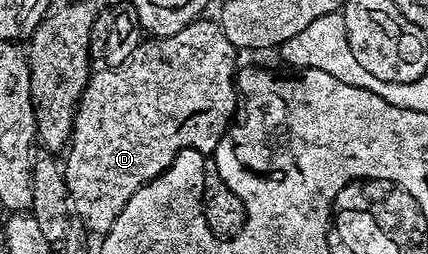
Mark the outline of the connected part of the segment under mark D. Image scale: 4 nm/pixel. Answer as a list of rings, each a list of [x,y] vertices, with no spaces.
[[[203,16],[173,36],[144,41],[125,65],[96,69],[92,73],[79,102],[71,145],[65,154],[72,207],[92,235],[102,236],[111,230],[133,192],[149,184],[158,174],[164,174],[181,151],[199,150],[204,156],[210,155],[210,150],[211,153],[218,151],[219,142],[236,117],[235,57],[236,48],[218,21],[211,19],[210,22]]]

